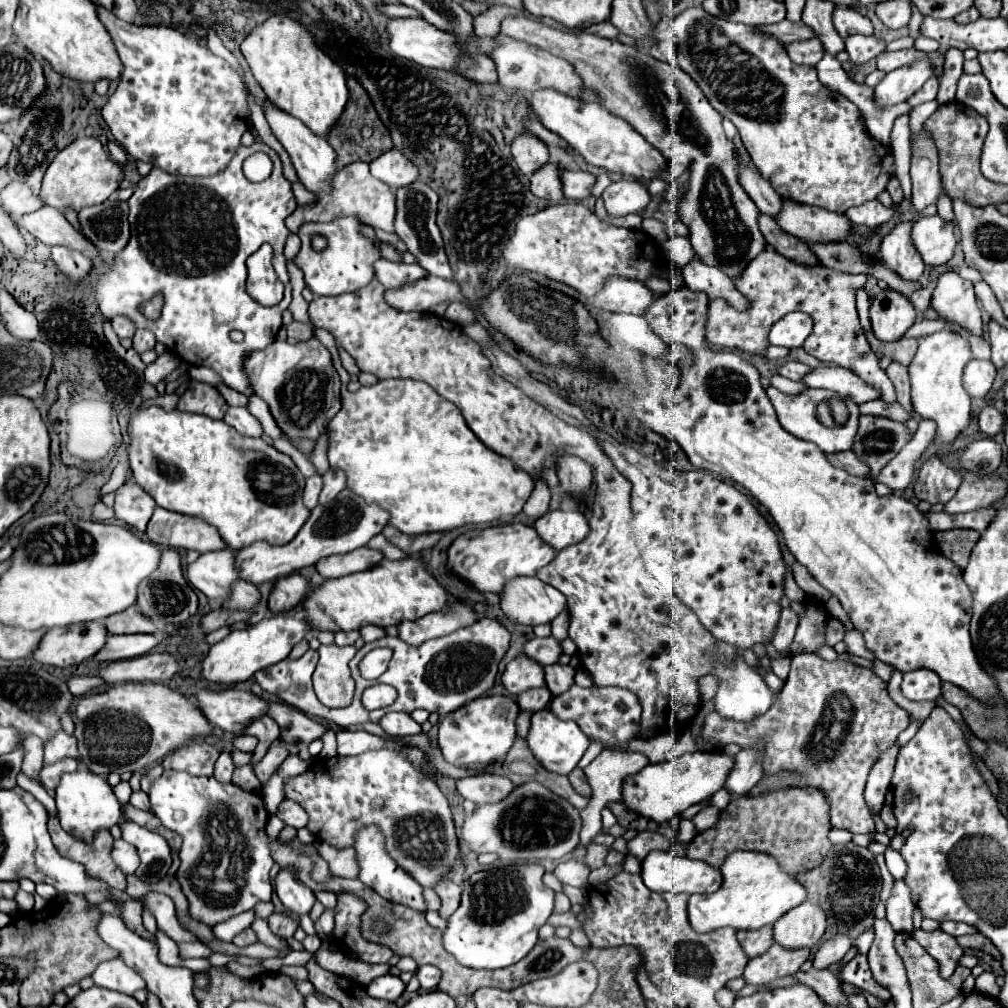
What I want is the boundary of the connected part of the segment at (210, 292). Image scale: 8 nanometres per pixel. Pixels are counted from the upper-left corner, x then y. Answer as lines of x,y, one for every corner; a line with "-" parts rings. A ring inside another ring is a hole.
254,142
252,146
238,146
234,158
230,160
230,166
226,166
222,172
214,176
196,176
196,178
172,176
160,168
152,168
152,172
138,182
138,188
134,190
128,204
130,204
132,236
126,248
116,254
114,262
100,276
94,288
96,300
100,304
100,312
106,318
114,318
116,314
124,314
132,318
136,328
152,330
156,340
168,346
168,350
174,350
176,346
176,354
180,356
180,360
190,362
192,366
208,366
222,376
226,386
246,396
252,396
254,390
248,382
242,362
246,354
254,350
264,350
268,344
276,340
276,334
282,326
282,312
288,308
292,300
292,286
290,286
282,248
290,234
286,230
284,220
296,210
298,204
292,194
290,182
282,174
282,162
278,154
262,142
-
258,150
270,156
274,170
264,182
254,184
242,174
242,162
244,158
248,158
-
264,242
272,244
274,251
272,264
280,282
284,284
284,298
280,304
272,308
264,308
248,296
246,278
244,278
246,258
254,250
258,250
258,246
-
156,294
164,296
164,306
160,318
150,320
140,312
140,304
144,304
148,298
-
230,330
240,330
244,334
244,342
232,342
228,338

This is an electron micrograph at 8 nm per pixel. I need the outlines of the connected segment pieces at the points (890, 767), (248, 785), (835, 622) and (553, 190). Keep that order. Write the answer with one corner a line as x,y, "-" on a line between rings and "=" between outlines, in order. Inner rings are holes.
894,742
888,750
884,750
878,756
878,760
874,762
874,766
870,770
868,784
866,784
866,802
876,812
880,812
880,808
884,804
884,796
886,796
886,792
890,788
890,780
892,780
898,750
900,750
900,746
=
248,764
248,766
238,766
238,768
236,768
236,772
234,772
234,780
232,780
232,782
234,782
234,784
238,784
240,788
244,788
244,790
258,792
258,794
260,794
260,788
262,788
250,764
=
829,617
826,622
826,645
834,647
835,644
842,641
846,633
846,628
836,617
=
546,162
542,168
538,168
532,178
530,178
530,190
534,196
538,198
546,198
546,200
562,200
562,180
560,180
560,166

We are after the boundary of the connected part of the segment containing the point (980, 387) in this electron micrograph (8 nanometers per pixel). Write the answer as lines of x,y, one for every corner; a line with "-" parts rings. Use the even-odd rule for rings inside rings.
970,360
966,364
964,376
962,376
962,384
964,384
964,390
968,392
968,396
984,398
994,382
994,374
996,374
996,368
992,362

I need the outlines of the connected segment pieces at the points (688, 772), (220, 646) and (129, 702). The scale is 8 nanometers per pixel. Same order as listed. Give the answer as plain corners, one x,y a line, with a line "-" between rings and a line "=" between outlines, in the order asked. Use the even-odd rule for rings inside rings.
704,750
694,754
684,754
672,762
646,764
638,774
630,774
622,780
622,802
640,816
646,816
654,822
666,822
676,814
682,814
688,806
708,800
718,792
728,772
732,770
734,758
718,750
=
284,614
266,618
266,620
258,622
256,626
248,626
246,630
234,630
224,640
210,646
210,652
202,660
200,676
208,682
226,684
226,686
246,682
248,678
252,678
252,674
256,670
262,670
266,666
272,666
272,664
284,660
290,654
290,650
294,648
294,644
298,644
306,636
308,630
310,628
308,628
306,620
290,618
=
144,682
144,684
116,684
110,686
104,694
96,696
84,696
76,704
76,740
82,762
92,770
94,774
108,776
112,772
124,774
124,772
138,772
144,770
150,764
160,762
168,752
180,748
190,738
208,736
212,734
212,724
202,714
202,710
188,700
188,696
170,690
164,684

